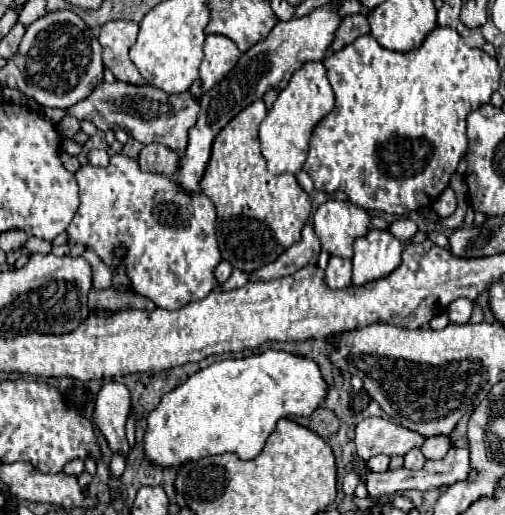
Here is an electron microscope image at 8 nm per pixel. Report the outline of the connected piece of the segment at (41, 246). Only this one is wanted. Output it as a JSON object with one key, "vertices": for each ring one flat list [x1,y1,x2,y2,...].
{"vertices":[[28,238,26,248,28,248,32,254,44,254,44,256,52,252,52,244,46,242,46,240,40,240,40,238]]}

